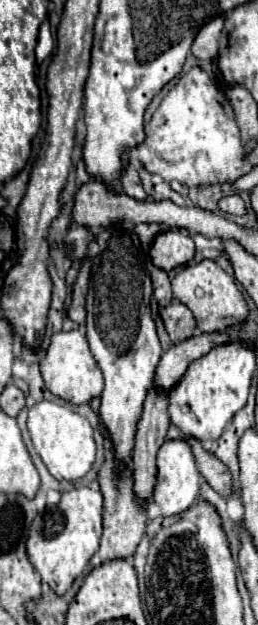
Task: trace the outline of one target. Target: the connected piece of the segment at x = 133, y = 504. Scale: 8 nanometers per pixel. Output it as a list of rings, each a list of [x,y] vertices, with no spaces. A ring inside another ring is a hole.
[[[101,425],[101,433],[105,439],[105,461],[99,469],[97,481],[99,481],[103,499],[105,499],[105,505],[103,505],[103,537],[100,539],[98,551],[91,558],[90,570],[101,565],[107,559],[119,559],[119,557],[129,559],[135,553],[135,549],[137,549],[137,545],[145,533],[145,521],[147,521],[147,503],[143,503],[133,491],[133,469],[127,463],[121,463],[117,459],[115,451],[113,451],[115,449],[113,441],[111,441],[111,437],[103,425]]]

